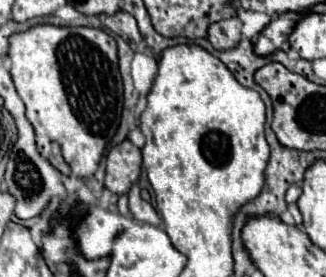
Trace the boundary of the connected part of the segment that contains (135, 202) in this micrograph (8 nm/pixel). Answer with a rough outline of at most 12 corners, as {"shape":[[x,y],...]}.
{"shape":[[140,187],[128,193],[130,213],[136,221],[160,225],[162,219],[140,197]]}

